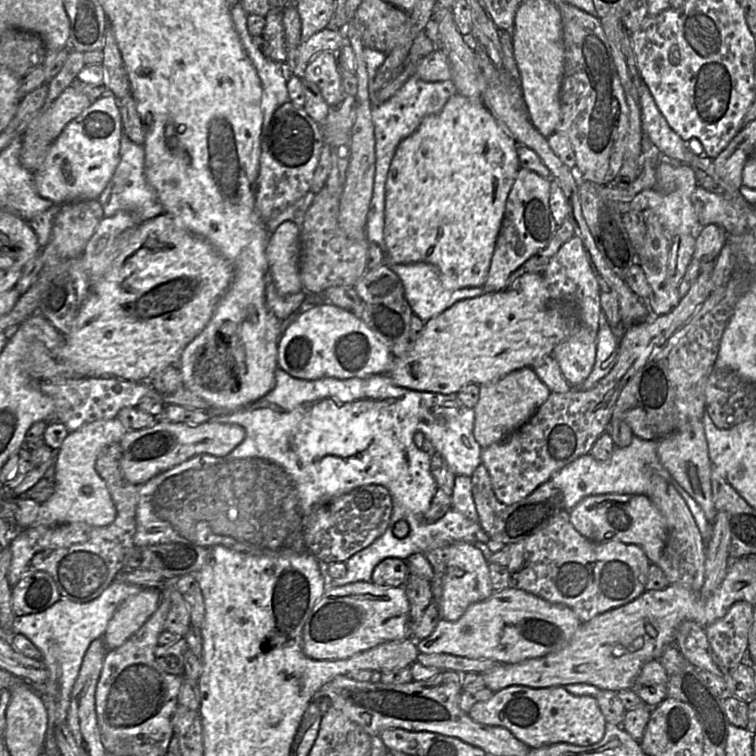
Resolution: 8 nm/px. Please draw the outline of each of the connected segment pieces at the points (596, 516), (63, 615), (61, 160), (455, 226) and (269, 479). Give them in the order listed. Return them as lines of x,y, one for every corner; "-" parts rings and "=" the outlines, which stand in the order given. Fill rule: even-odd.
606,494
588,496
569,511
570,522
593,542
621,542
643,549
651,564
658,562
667,538
666,519
645,495
=
120,579
114,581
100,596
86,603
66,598
59,599
48,609
23,616
15,616
12,633
26,636
41,652
41,660
47,667
48,679
40,687
39,694
48,715
48,728
54,737
57,726
66,723
71,693
78,677
84,655
90,643
102,638
109,621
119,605
128,597
138,594
143,588
128,584
=
114,96
94,100
65,126
51,144
43,164
33,174
39,195
57,205
98,199
119,162
122,134
119,101
=
454,94
437,113
426,116
416,131
402,140
396,148
385,182
383,239
388,260
395,264
417,262
435,265
443,275
446,287
482,287
486,281
491,258
504,216
506,200
519,171
517,142
496,122
481,99
=
277,368
275,371
275,387
265,396
246,406
234,410
226,408
210,408
207,410
207,415
209,422
240,425
245,430
245,438
236,448
225,456
218,457
210,454
195,455
181,464
154,476
146,483
137,486
139,499
136,508
136,531
134,535
135,546
142,547
155,544
188,541
205,548
222,545
231,550
250,554
302,552
306,550
304,543
305,524
307,518
313,510
314,505
323,499
338,497
349,493
360,486
371,484
385,487
391,495
392,513
389,524
385,532
372,544
355,553
345,561
346,574
341,578
328,579
329,586
343,586
357,581
371,581
374,568
386,558
399,558
406,561
412,554
424,554
426,551
443,547
445,545
450,545
457,541
472,544
476,542
483,542
487,544
487,547
491,553
498,552
505,546
505,544
501,542
490,540
489,536
483,531
478,522
472,522
452,507
447,510
446,513
436,522
428,523
424,519
424,514
429,509
438,487
430,469
431,457
426,452
422,451
422,449
417,448
413,442
413,435
415,432
422,432
425,438
428,438
431,441
435,448
435,453
440,454
444,458
450,471
455,476
463,475
471,477
477,466
482,463
482,448
473,436
474,409
462,405
457,399
457,394
445,395
435,392
407,389
394,384
388,375
372,375
366,378
349,379
323,377
315,380
303,380
294,378
282,369
-
400,520
407,522
409,526
409,533
404,538
397,538
393,533
395,524

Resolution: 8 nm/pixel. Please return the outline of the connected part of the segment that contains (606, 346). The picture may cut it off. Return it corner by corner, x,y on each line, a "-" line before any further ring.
601,310
595,363
580,389
589,390
593,388
612,370
618,357
619,344
620,342
611,331
606,315

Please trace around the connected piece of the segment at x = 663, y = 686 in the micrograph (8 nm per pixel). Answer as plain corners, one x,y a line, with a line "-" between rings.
651,660
644,664
631,690
646,707
653,708
667,697
668,678
659,660

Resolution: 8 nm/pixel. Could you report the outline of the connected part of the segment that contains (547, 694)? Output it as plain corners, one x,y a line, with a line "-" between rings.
512,685
495,692
488,701
477,702
468,712
468,715
478,723
508,729
517,739
530,748
539,748
556,743
590,746
602,740
606,725
606,720
595,697
573,695
564,686
531,688
523,685

